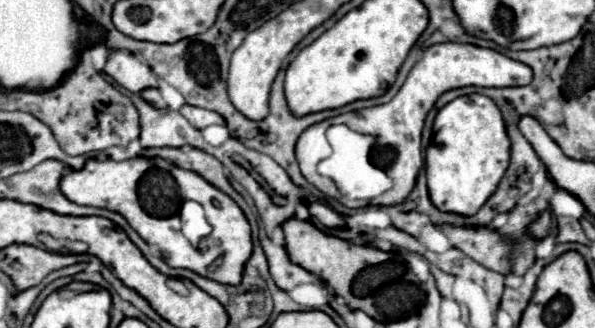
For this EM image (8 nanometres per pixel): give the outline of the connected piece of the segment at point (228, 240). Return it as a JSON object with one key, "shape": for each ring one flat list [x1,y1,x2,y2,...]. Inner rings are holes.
{"shape":[[137,156,123,162,91,158,81,170,73,170,71,174,63,176,61,190,75,204,99,206,119,212,145,242,159,246,163,260,171,268,187,268,225,286,237,286,243,278,243,268,253,252,251,226,241,208,227,194,211,186,195,172,171,166,171,162,161,158,149,160],[185,200,199,202,205,210,207,222,213,226,213,232,205,238,205,252,193,248,181,232,179,210],[219,254,225,254,225,264,219,266,217,272,207,272,207,264,213,262]]}

